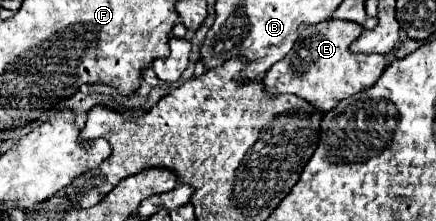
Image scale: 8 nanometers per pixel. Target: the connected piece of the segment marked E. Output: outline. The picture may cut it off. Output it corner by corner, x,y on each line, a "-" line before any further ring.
325,20
301,30
291,52
273,64
263,76
267,94
295,94
321,112
329,112
341,100
371,88
385,70
385,56
381,54
351,54
349,44
359,38
363,28
345,20

